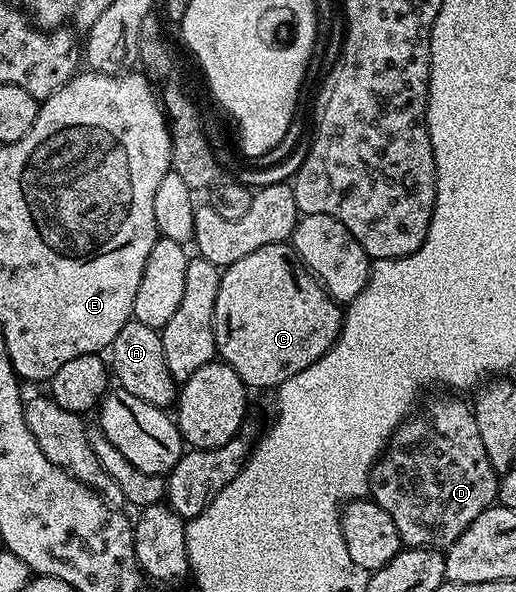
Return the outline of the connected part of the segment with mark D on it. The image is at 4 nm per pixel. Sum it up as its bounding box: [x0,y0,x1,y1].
[370,395,499,551]

